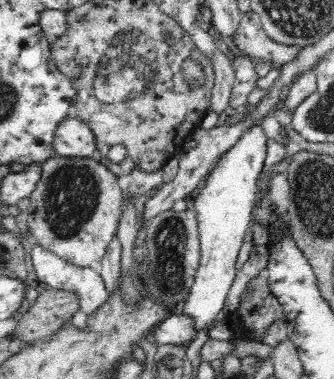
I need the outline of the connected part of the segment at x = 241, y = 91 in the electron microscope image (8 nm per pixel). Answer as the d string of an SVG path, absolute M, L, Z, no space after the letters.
M234 52L236 57L231 65L233 73L235 73L235 82L230 96L230 115L233 115L233 109L236 106L247 102L246 96L255 89L256 81L259 79L254 69L253 60Z

